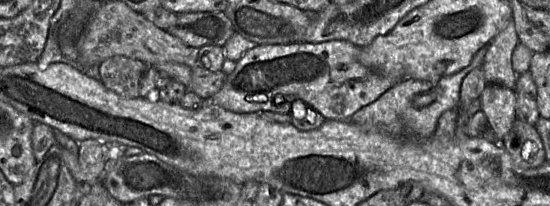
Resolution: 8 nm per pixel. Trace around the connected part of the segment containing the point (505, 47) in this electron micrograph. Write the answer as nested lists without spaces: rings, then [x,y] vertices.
[[[512,17],[490,42],[482,62],[487,84],[500,84],[514,89],[518,74],[512,67],[512,53],[519,43]]]

